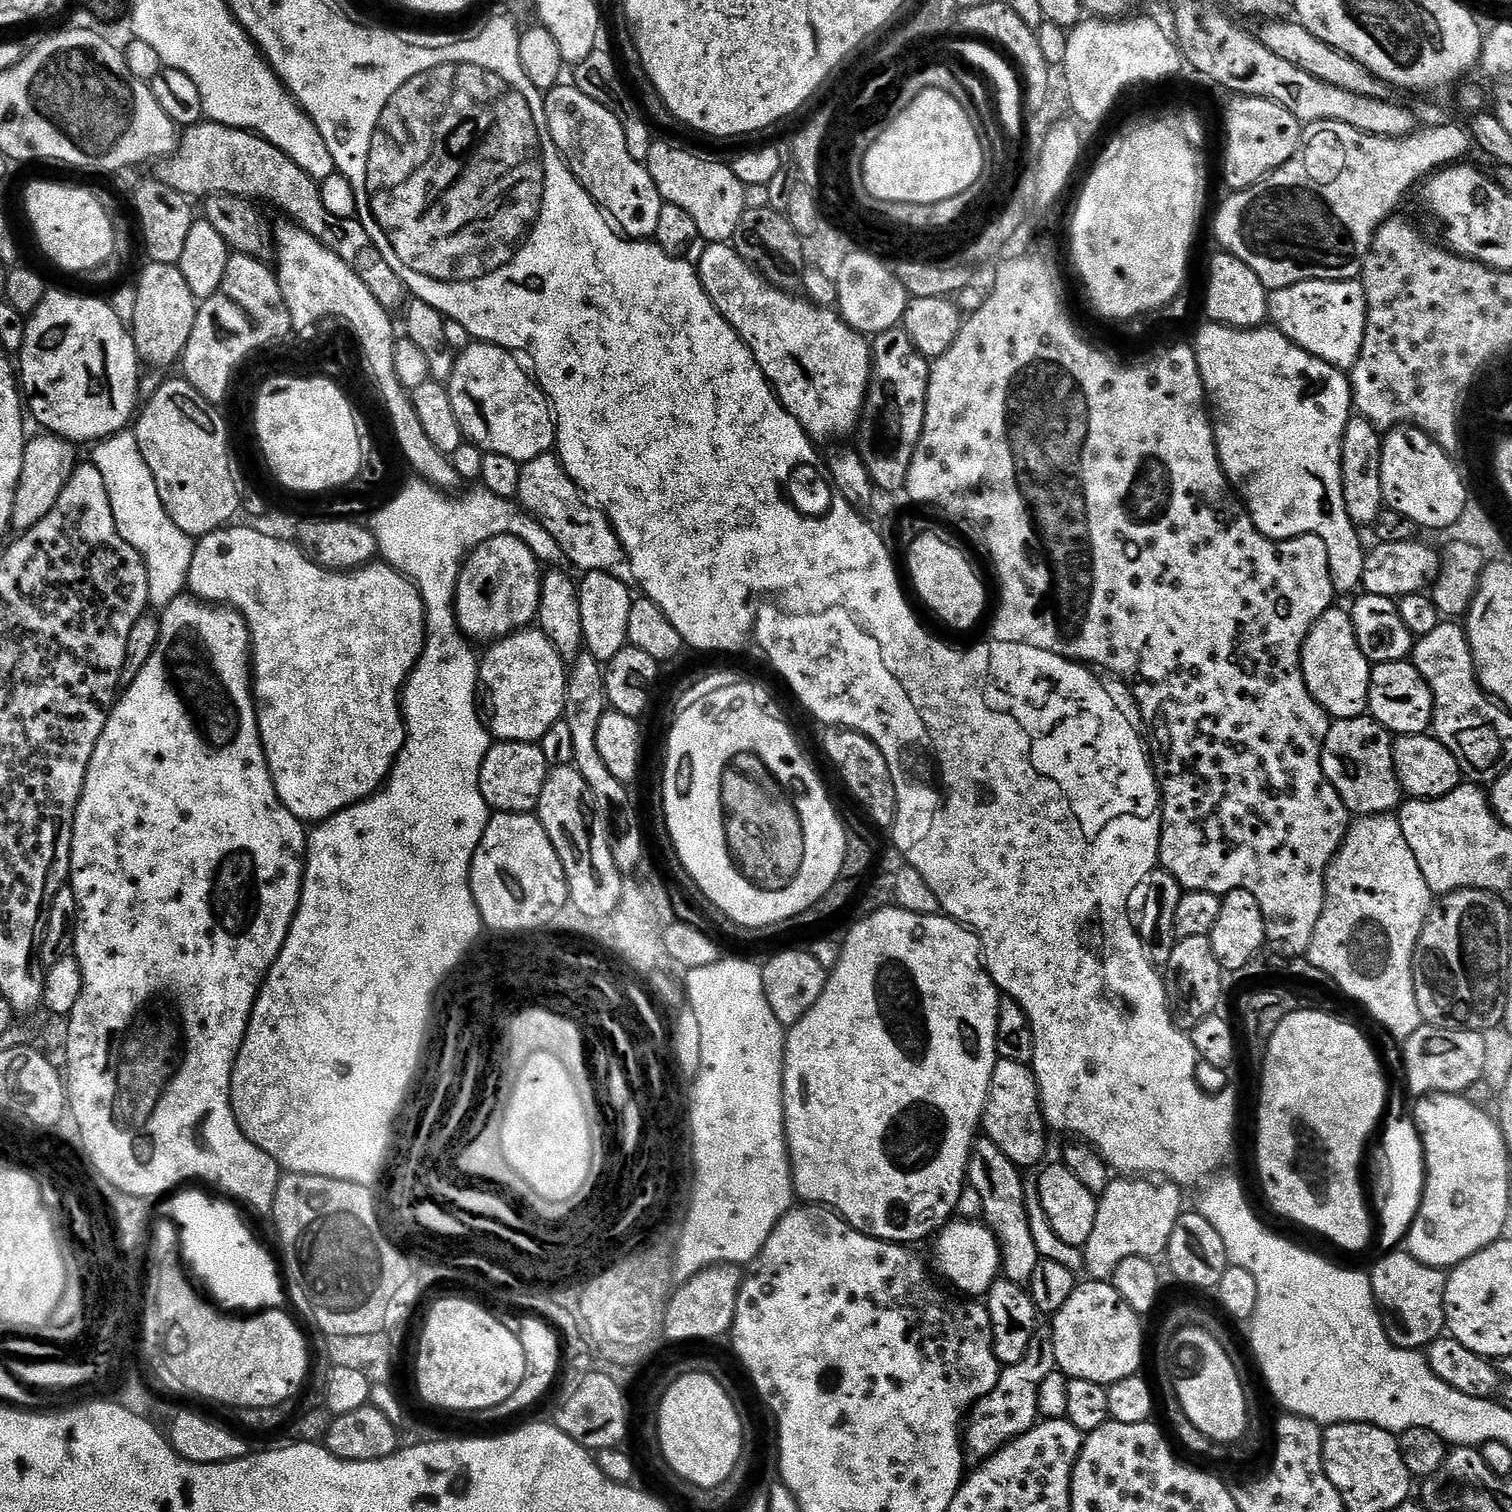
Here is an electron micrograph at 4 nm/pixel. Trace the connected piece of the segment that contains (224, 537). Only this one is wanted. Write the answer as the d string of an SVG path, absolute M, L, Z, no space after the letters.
M225 526L217 527L209 536L204 536L192 549L192 561L190 562L190 570L188 571L188 583L186 585L187 591L191 593L195 599L201 602L207 602L213 606L227 606L240 613L244 623L248 625L248 634L250 637L250 692L254 697L256 696L256 704L254 703L254 719L258 730L260 731L260 744L264 748L264 762L268 765L268 772L272 775L272 785L276 791L276 797L284 803L286 810L290 810L290 814L295 816L301 822L323 822L329 816L336 815L337 812L342 812L346 808L351 808L352 805L360 803L361 800L367 800L369 796L373 795L381 787L381 784L387 779L390 769L394 763L394 748L392 752L392 728L388 725L388 715L392 712L392 707L397 707L398 693L403 689L408 675L412 673L416 663L419 662L421 654L424 653L424 642L426 639L426 609L424 601L420 592L415 588L412 581L408 580L406 576L396 572L386 562L369 562L355 570L347 571L332 571L328 568L323 568L321 565L314 563L308 558L303 550L288 540L279 540L276 537L270 537L266 534L260 534L258 530L250 529L245 526L239 528L224 528Z

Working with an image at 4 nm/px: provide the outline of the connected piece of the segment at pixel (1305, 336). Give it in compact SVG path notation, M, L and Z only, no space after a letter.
M1300 280L1289 288L1274 288L1268 294L1268 320L1282 334L1286 334L1302 350L1319 360L1332 364L1340 371L1351 371L1361 353L1363 322L1368 319L1368 303L1361 281L1351 280Z

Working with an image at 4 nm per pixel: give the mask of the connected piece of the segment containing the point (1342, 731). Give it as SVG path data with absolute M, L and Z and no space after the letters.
M1368 714L1337 720L1329 727L1320 761L1324 776L1334 786L1353 817L1383 816L1399 809L1402 789L1394 766L1393 743L1393 733Z

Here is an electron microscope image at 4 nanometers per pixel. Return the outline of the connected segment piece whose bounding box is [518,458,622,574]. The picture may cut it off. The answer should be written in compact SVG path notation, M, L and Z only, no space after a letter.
M545 459L539 466L521 471L519 507L553 536L559 555L563 558L565 556L574 567L581 568L581 573L604 572L604 564L610 565L613 570L619 569L622 564L622 549L611 524L606 522L605 517L568 479L559 459L551 459Z

